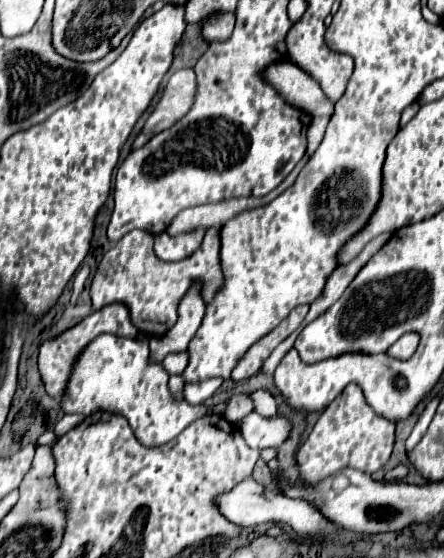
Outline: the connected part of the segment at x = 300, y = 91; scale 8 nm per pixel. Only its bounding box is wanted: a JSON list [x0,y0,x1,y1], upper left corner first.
[263,59,334,155]

